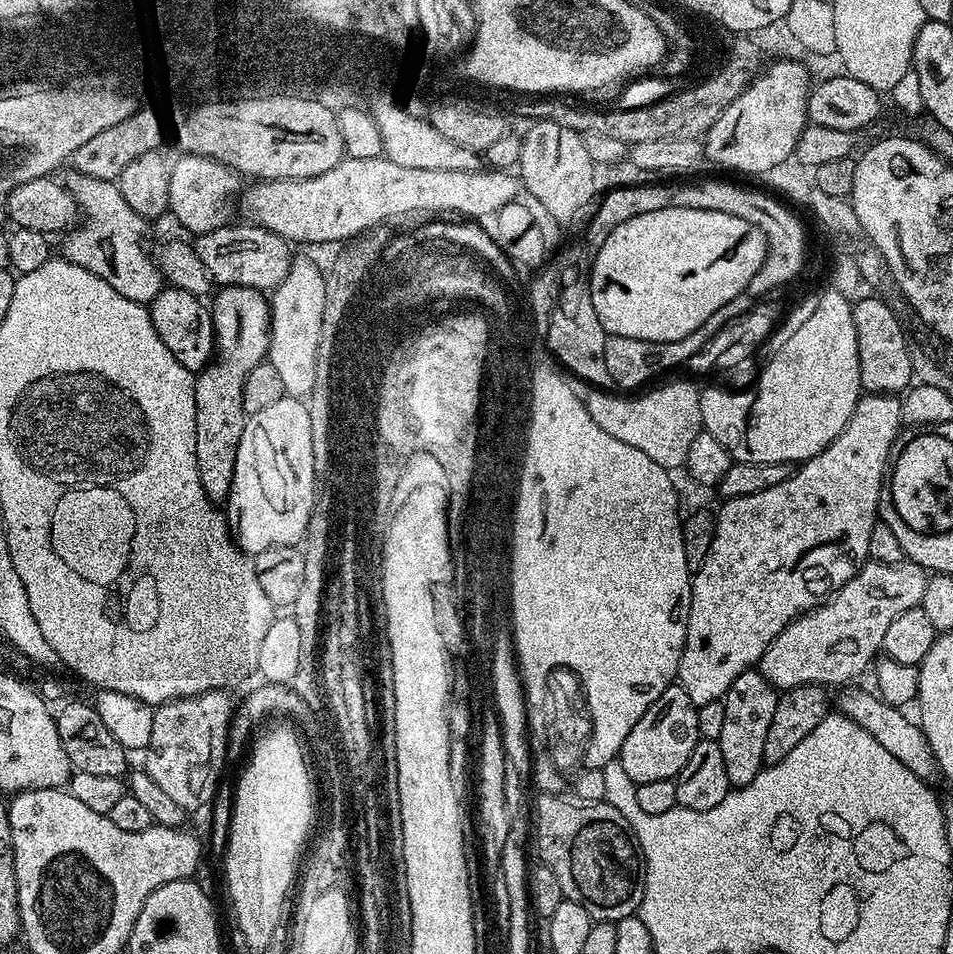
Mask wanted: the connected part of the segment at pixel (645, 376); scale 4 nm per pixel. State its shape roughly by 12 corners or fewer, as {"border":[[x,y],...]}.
{"border":[[745,294],[669,344],[608,336],[604,365],[617,389],[640,390],[684,366],[753,308]]}

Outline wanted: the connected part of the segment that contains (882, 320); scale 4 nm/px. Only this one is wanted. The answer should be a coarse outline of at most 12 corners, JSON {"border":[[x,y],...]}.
{"border":[[876,296],[852,306],[860,386],[900,394],[913,383],[912,348]]}

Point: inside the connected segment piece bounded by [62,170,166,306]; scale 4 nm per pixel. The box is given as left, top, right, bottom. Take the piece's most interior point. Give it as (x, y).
(110, 243)

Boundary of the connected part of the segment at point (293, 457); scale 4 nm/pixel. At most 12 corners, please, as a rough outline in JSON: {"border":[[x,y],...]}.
{"border":[[287,394],[245,419],[234,466],[236,545],[305,539],[314,441]]}

